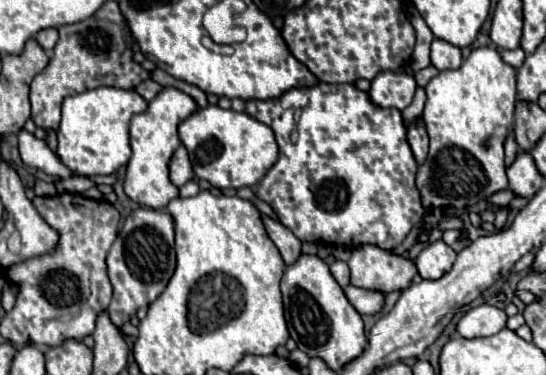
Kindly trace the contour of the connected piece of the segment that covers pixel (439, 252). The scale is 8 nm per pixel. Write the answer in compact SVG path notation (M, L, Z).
M433 242L429 244L417 258L415 266L417 266L417 272L421 274L421 278L425 280L439 280L445 272L451 270L453 262L455 262L455 252L443 242Z

